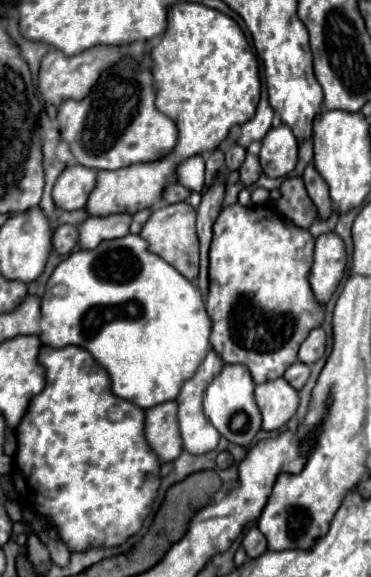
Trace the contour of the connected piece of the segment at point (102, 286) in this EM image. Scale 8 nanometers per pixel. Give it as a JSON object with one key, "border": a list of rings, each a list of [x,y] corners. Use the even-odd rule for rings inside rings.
{"border":[[[136,234],[106,240],[94,250],[72,252],[56,266],[46,284],[46,294],[42,296],[42,344],[50,348],[74,344],[88,350],[108,370],[112,378],[112,392],[144,410],[178,396],[182,384],[192,378],[200,362],[206,358],[210,350],[208,336],[210,318],[200,290],[172,264],[150,252],[148,242]],[[50,290],[58,290],[57,296],[64,298],[52,296]]]}

